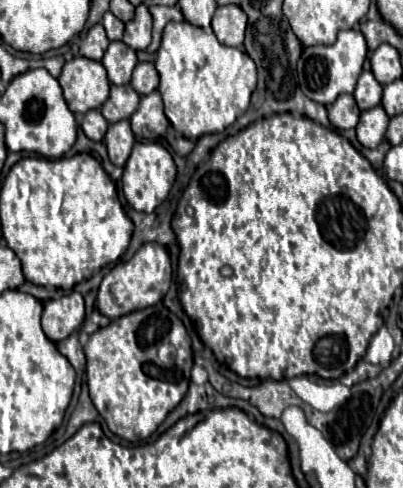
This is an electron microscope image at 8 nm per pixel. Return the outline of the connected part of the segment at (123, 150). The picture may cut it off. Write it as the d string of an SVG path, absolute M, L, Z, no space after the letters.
M119 121L119 123L109 125L109 131L107 131L103 143L107 147L111 163L117 167L123 167L125 161L129 159L129 151L133 149L133 143L135 143L129 121Z

